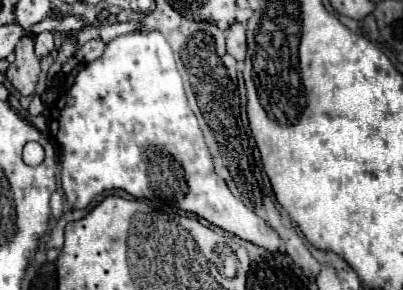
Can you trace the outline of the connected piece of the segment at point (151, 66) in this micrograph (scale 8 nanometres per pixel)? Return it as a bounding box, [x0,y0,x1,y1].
[49,31,281,251]

